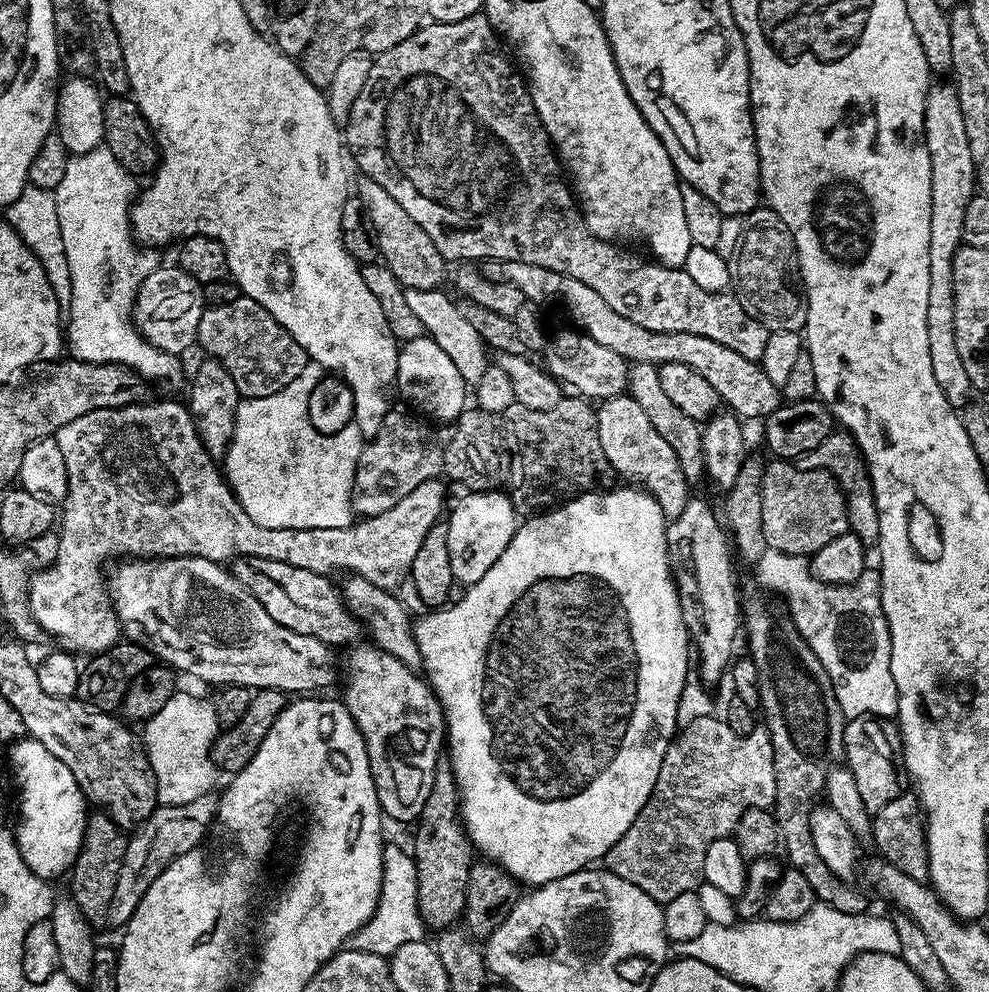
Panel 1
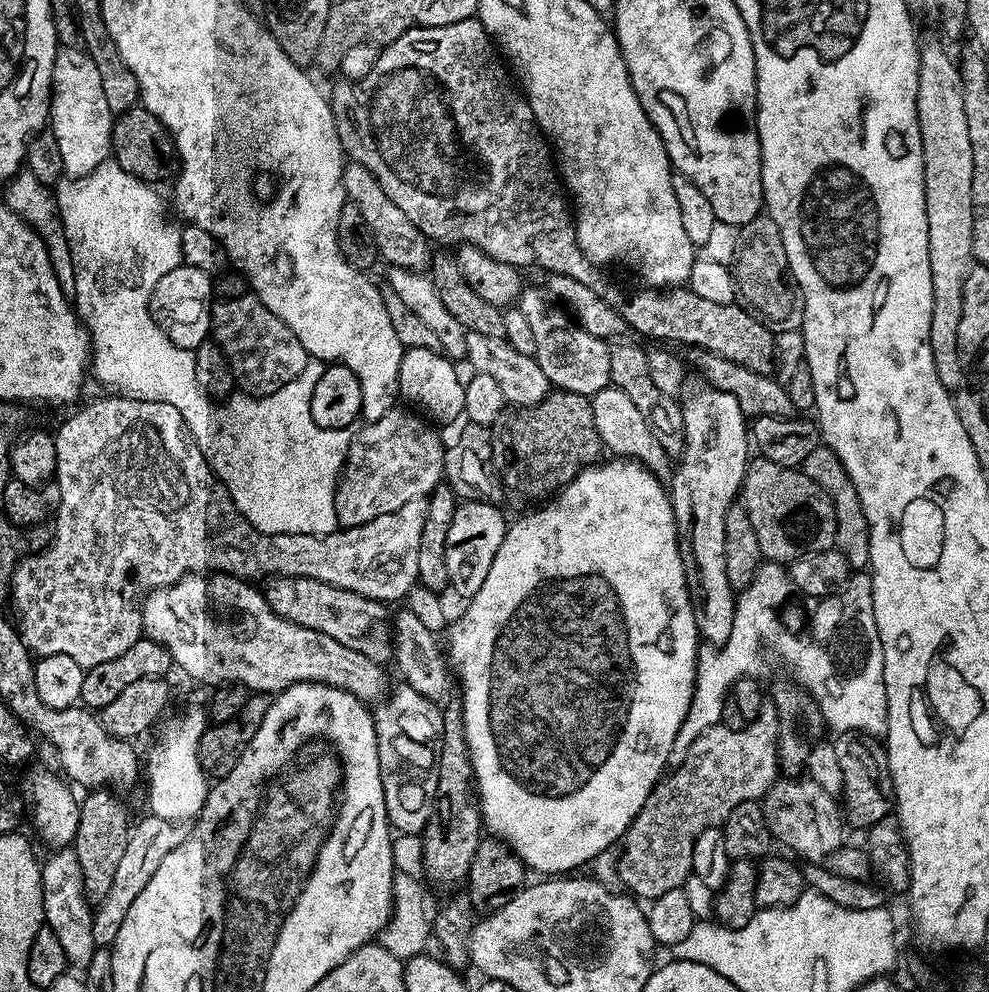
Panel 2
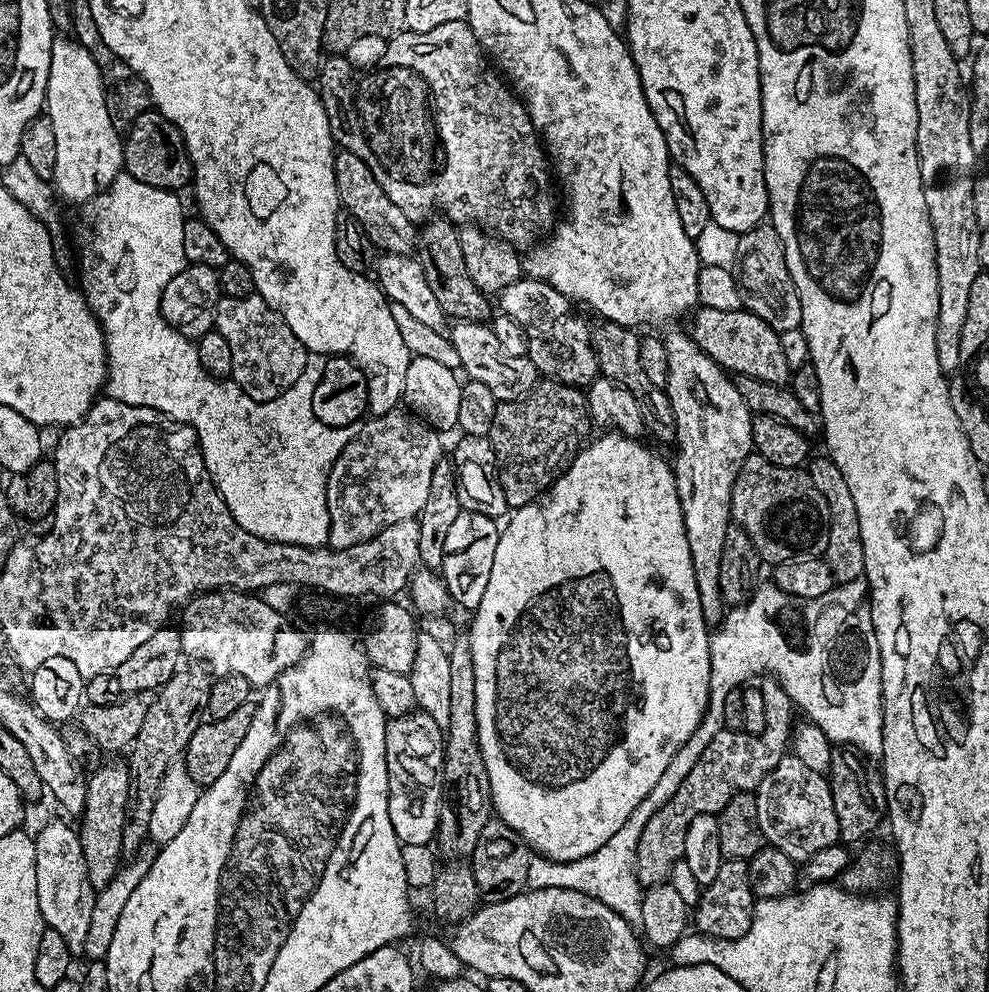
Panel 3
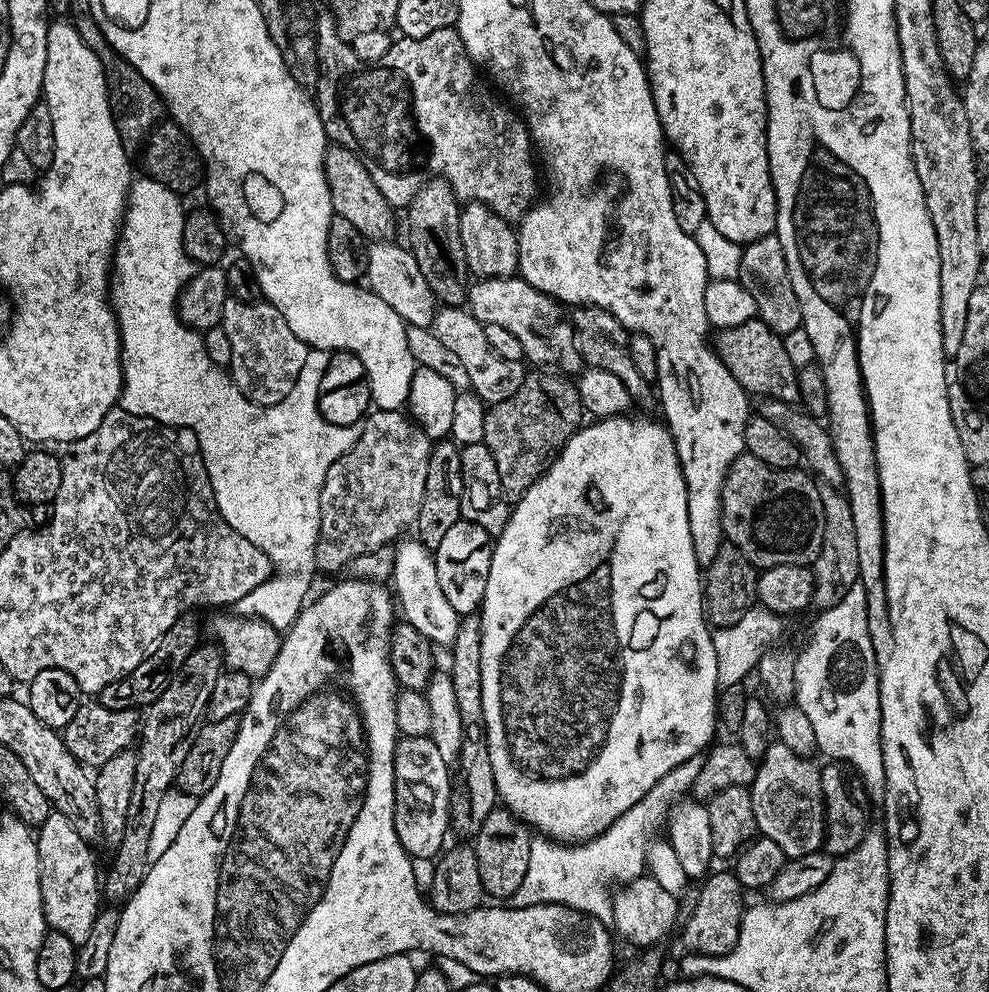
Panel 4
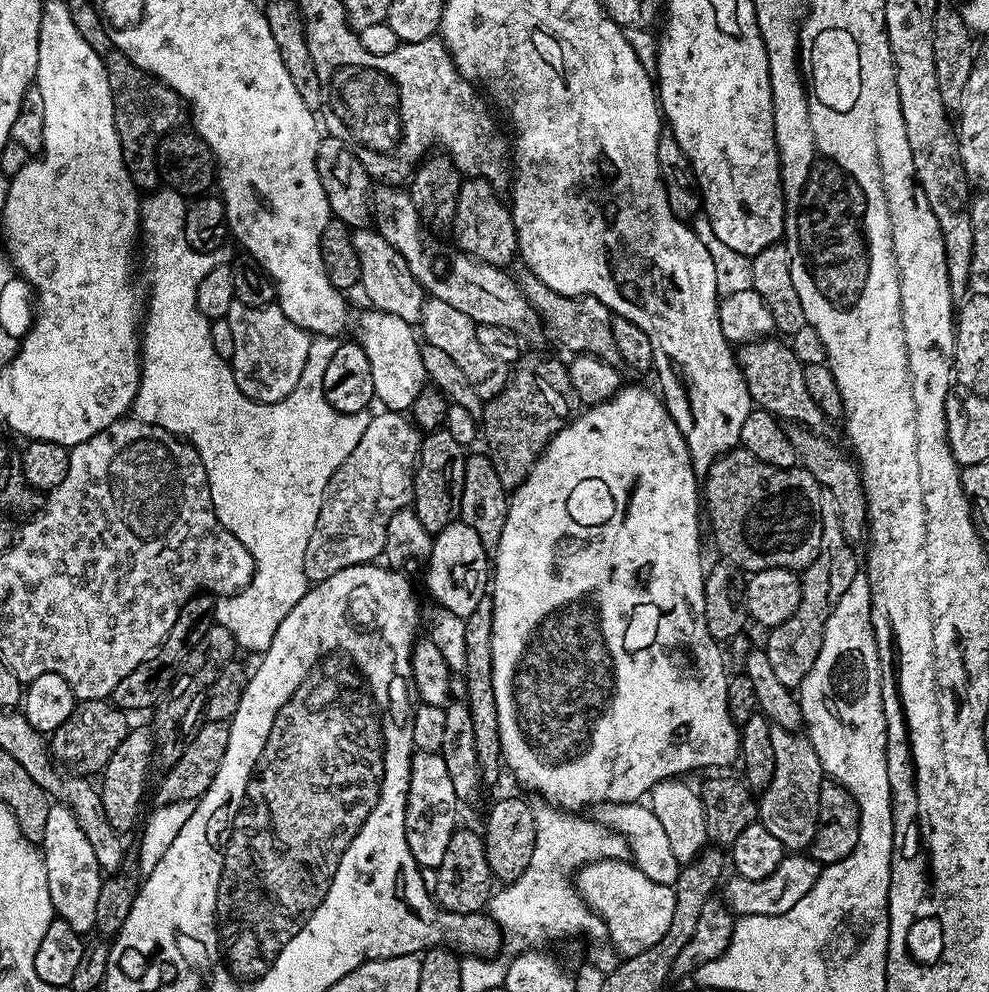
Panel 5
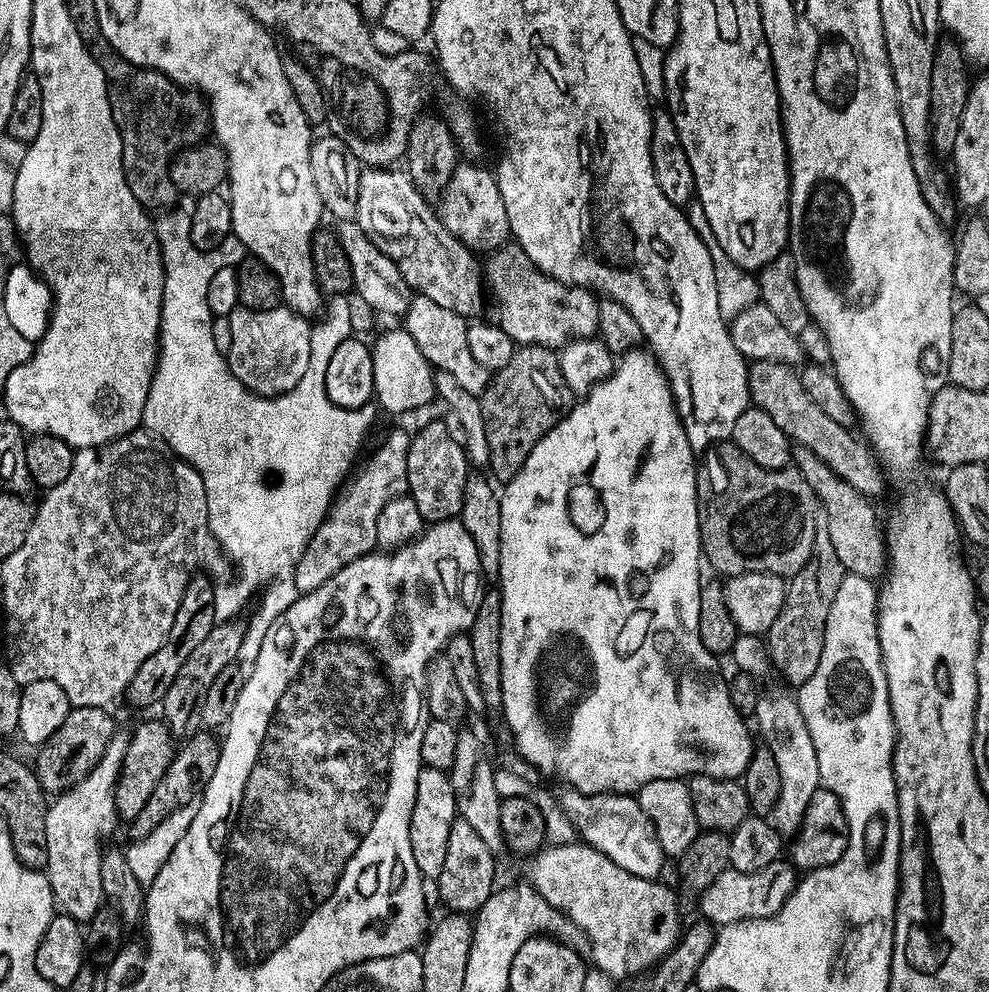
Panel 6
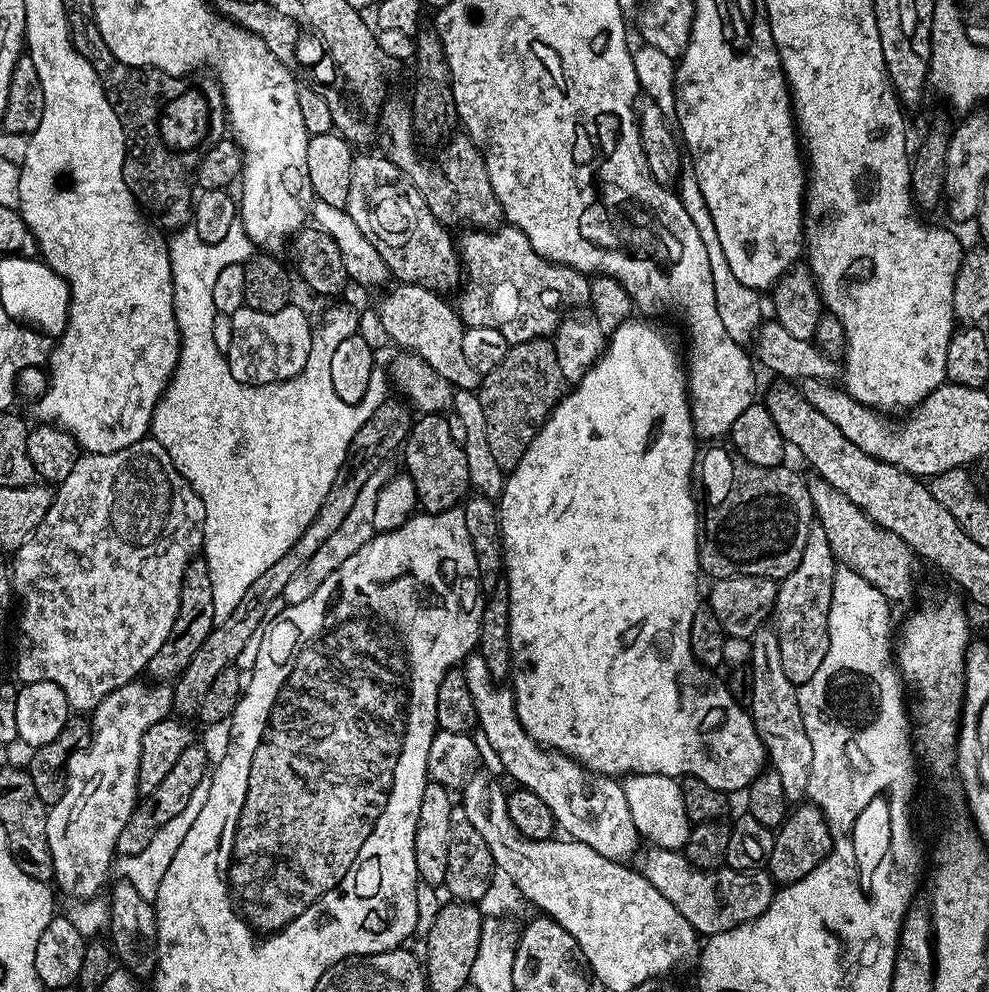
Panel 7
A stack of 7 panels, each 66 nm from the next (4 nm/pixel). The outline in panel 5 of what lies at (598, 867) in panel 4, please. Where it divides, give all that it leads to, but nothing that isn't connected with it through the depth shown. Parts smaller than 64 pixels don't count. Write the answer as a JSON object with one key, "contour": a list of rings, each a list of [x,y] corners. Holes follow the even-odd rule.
{"contour":[[[532,794],[527,797],[528,805],[535,818],[535,840],[529,865],[522,876],[512,884],[499,887],[486,905],[488,914],[499,925],[505,949],[519,953],[524,949],[539,945],[546,938],[566,938],[583,934],[588,950],[586,956],[594,969],[601,975],[613,973],[621,962],[621,956],[608,941],[608,928],[604,919],[595,913],[575,889],[566,874],[594,861],[625,860],[631,855],[631,848],[624,837],[611,832],[595,819],[582,818],[583,815],[565,812],[556,808],[548,800]]]}

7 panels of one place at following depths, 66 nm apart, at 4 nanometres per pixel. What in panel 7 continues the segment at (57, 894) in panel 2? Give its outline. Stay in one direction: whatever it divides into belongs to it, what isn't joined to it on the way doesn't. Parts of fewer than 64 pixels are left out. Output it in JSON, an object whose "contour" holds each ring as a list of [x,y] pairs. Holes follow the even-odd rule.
{"contour":[[[140,683],[118,686],[91,713],[90,739],[83,750],[69,759],[62,798],[48,809],[46,838],[50,842],[50,858],[54,858],[54,884],[76,902],[99,897],[96,895],[112,860],[114,864],[118,834],[122,834],[122,826],[126,826],[138,803],[138,762],[144,732],[154,722],[169,719],[174,708],[173,689],[167,683]]]}

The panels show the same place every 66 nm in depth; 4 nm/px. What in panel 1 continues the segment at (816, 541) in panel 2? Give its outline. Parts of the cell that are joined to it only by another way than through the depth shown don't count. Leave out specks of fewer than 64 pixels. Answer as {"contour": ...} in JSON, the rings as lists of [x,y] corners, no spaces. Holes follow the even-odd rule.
{"contour":[[[769,459],[764,466],[764,477],[760,483],[762,494],[762,534],[766,538],[769,549],[773,553],[785,556],[811,558],[826,542],[834,542],[834,538],[849,531],[849,501],[844,501],[844,492],[840,489],[841,481],[833,473],[818,470],[802,470],[795,463],[787,460]]]}

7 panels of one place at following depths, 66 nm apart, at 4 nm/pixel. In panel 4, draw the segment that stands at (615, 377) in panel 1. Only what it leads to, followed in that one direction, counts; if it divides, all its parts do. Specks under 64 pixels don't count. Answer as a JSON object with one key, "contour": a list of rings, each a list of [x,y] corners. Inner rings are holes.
{"contour":[[[519,275],[493,280],[476,278],[473,281],[466,288],[466,307],[479,324],[493,323],[510,330],[522,344],[529,365],[547,366],[564,374],[581,371],[580,351],[576,349],[576,330],[567,319],[560,320],[562,308],[553,297],[530,286],[530,282],[521,280]]]}

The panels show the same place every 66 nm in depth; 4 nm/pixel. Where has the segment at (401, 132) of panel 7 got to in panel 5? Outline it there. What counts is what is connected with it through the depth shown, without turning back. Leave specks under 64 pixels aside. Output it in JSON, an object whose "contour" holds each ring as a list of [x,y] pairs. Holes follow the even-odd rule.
{"contour":[[[468,178],[461,183],[460,193],[456,199],[456,213],[450,225],[450,231],[456,235],[456,244],[461,253],[473,256],[487,264],[508,266],[518,256],[516,243],[518,234],[512,221],[512,210],[496,197],[497,189],[488,181]]]}

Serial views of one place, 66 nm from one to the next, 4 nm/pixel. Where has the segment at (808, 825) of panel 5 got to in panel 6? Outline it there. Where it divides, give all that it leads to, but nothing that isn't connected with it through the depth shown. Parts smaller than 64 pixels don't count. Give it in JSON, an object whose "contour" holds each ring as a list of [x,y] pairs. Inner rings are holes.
{"contour":[[[765,691],[756,703],[755,720],[755,731],[758,736],[760,731],[760,736],[764,739],[761,741],[774,754],[774,762],[778,762],[778,775],[782,778],[782,791],[778,794],[778,802],[774,802],[770,823],[781,837],[792,838],[802,826],[806,806],[810,806],[810,798],[814,798],[817,788],[820,787],[818,754],[814,754],[814,742],[800,713],[800,701],[795,695]]]}

